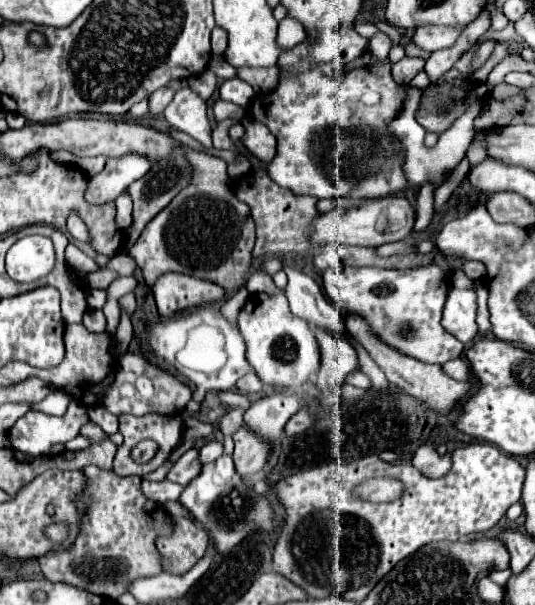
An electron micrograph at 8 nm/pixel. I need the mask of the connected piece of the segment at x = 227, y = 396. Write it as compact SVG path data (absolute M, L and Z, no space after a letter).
M222 391L222 393L218 393L218 399L230 407L244 407L244 409L250 407L250 401L238 391Z

